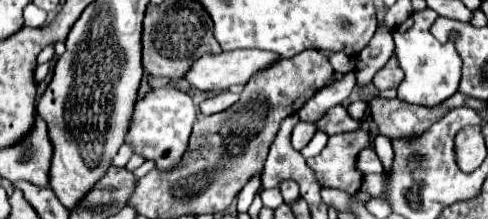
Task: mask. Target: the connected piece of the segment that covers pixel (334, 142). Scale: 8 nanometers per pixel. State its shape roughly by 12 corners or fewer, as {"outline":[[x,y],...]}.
{"outline":[[363,130],[329,136],[321,154],[307,160],[319,186],[355,194]]}

